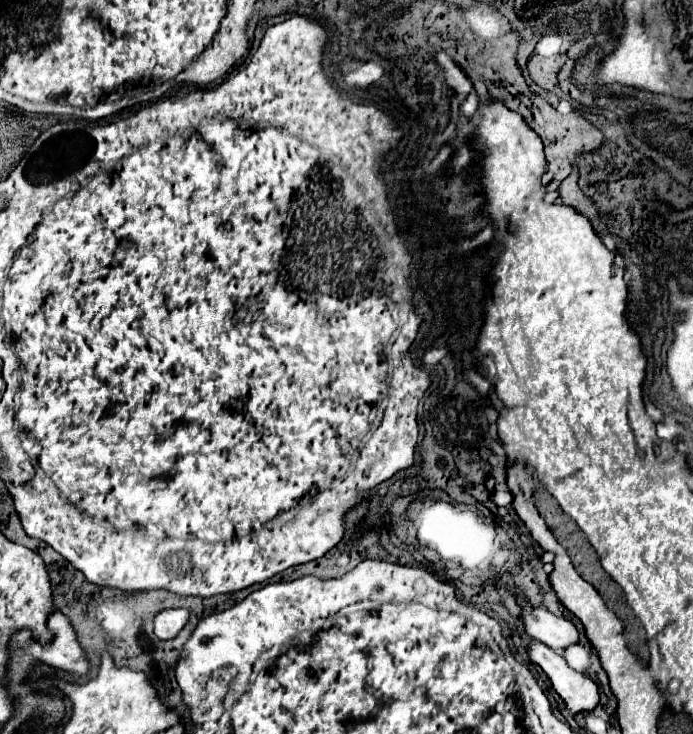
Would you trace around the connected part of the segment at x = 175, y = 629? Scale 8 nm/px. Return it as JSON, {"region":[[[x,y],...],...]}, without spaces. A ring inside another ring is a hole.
{"region":[[[164,608],[154,616],[154,634],[160,640],[174,638],[188,622],[188,610],[184,608]]]}

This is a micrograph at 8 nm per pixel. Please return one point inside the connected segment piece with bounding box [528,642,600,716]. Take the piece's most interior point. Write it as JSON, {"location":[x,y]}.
{"location":[579,692]}

